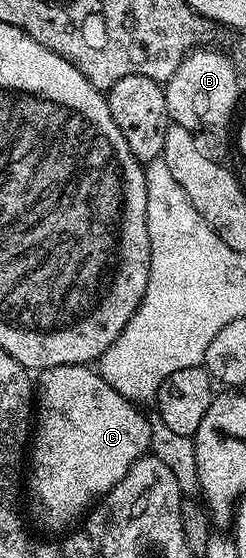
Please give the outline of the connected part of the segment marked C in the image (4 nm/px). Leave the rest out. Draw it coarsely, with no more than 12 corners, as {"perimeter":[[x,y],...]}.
{"perimeter":[[94,366],[37,375],[31,495],[74,528],[151,447]]}

